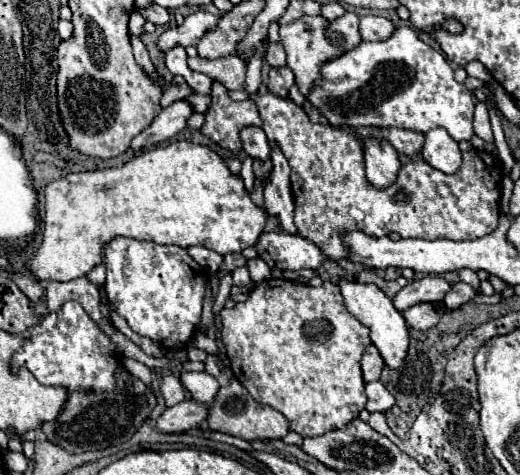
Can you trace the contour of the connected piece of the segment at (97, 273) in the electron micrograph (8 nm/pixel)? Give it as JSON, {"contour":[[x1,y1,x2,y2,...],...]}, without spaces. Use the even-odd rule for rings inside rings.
{"contour":[[102,262,99,266,96,266,88,275,87,278,98,286,100,289,104,283,106,278,106,267]]}

